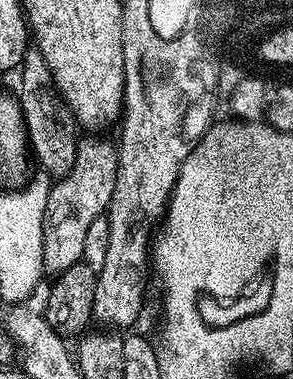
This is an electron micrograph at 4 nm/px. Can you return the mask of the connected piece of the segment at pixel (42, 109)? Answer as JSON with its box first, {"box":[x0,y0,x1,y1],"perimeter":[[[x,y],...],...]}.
{"box":[16,46,80,178],"perimeter":[[[37,46],[27,47],[17,76],[16,95],[18,104],[22,107],[26,134],[30,138],[30,151],[37,167],[39,164],[40,167],[47,168],[42,170],[54,178],[68,174],[68,170],[72,170],[72,162],[76,162],[80,128],[72,110],[58,92],[56,82],[52,78],[52,70],[48,70],[48,62],[44,62],[44,54]]]}

